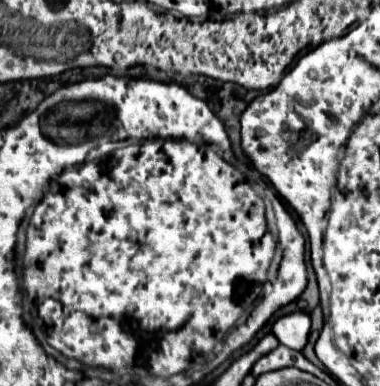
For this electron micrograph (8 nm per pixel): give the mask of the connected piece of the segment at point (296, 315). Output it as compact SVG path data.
M291 312L275 320L273 334L277 340L293 350L303 350L311 328L311 318L305 312Z

